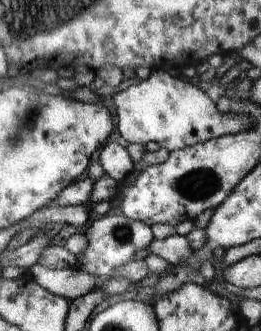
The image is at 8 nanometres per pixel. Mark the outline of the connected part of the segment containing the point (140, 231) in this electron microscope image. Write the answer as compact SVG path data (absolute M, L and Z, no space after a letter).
M112 212L104 216L93 217L93 224L85 233L87 241L86 250L76 260L79 262L76 265L81 272L90 274L105 281L96 288L102 290L110 297L117 294L123 294L129 290L132 283L128 281L126 276L113 277L113 275L122 267L135 260L136 252L146 250L153 244L155 240L151 232L151 228L139 221L129 220L122 214Z

